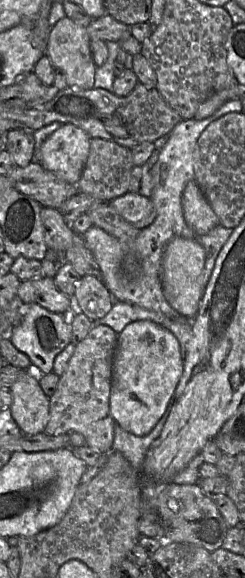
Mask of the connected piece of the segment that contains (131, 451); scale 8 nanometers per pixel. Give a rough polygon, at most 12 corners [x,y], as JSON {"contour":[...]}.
{"contour":[[172,399],[153,430],[136,436],[115,425],[112,451],[141,472],[146,453],[160,436]]}

